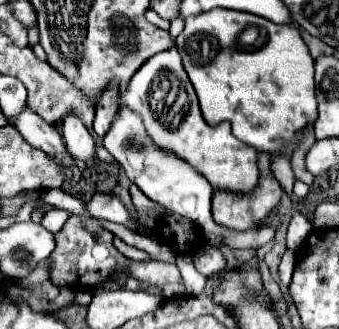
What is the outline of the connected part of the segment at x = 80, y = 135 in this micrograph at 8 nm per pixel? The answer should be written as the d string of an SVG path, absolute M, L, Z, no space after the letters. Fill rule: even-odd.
M68 115L62 121L62 135L64 135L64 141L66 141L68 153L76 161L84 161L86 165L92 165L98 159L96 157L96 143L78 117Z

